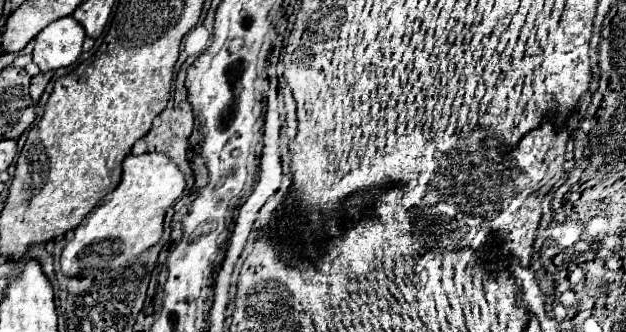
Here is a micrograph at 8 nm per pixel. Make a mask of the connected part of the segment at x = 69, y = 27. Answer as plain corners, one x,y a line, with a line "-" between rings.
65,16
55,20
35,38
33,62
41,68
41,72
67,68
81,56
83,40
85,30
75,18

